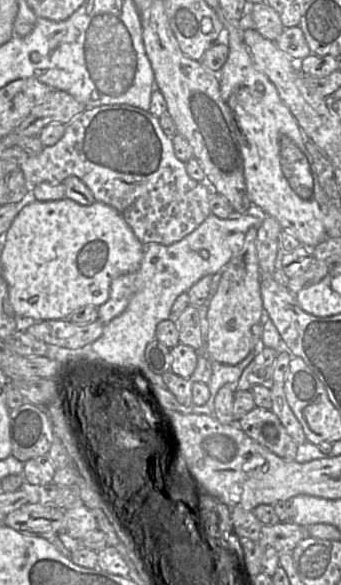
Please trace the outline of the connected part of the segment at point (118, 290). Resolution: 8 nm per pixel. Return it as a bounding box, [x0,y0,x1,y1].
[97,272,136,324]

